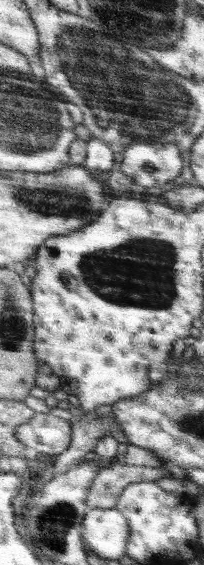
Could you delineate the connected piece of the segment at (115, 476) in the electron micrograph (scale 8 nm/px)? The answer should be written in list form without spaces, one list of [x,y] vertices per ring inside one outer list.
[[[113,462],[100,468],[87,492],[86,505],[91,509],[110,509],[115,507],[120,493],[132,483],[157,481],[171,477],[162,467],[153,468],[139,462],[123,465]]]

